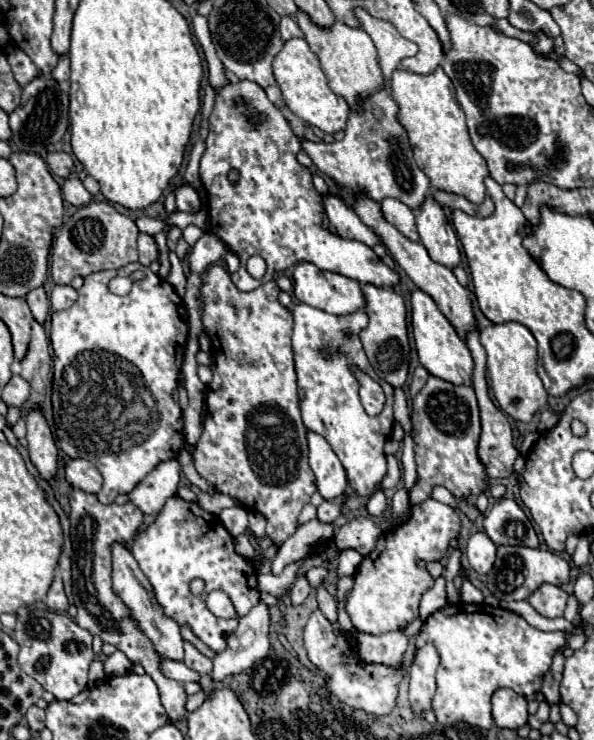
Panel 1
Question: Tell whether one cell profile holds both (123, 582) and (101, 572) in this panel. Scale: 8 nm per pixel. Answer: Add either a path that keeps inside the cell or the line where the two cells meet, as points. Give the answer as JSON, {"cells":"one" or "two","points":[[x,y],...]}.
{"cells":"two","points":[[130,548],[120,544],[115,544],[112,547],[112,583],[114,591],[124,601],[126,607],[132,612],[132,617],[135,617],[136,620]]}

